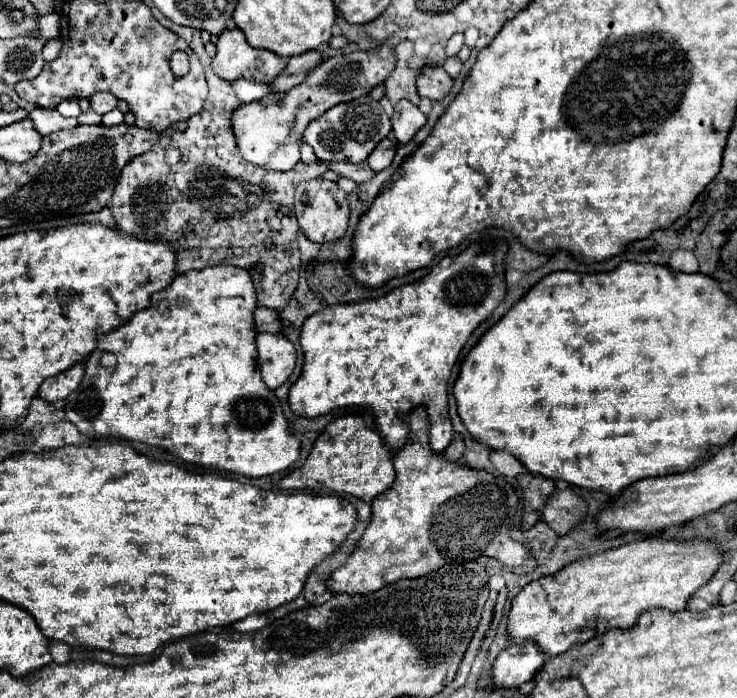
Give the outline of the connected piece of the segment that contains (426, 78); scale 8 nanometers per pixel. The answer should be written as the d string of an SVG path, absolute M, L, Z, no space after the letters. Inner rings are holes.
M425 66L417 76L417 92L429 100L443 100L453 86L451 76L439 66Z

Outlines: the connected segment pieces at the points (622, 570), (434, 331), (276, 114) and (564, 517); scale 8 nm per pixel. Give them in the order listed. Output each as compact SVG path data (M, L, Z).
M645 538L605 550L571 562L553 576L529 582L511 602L507 638L511 644L535 642L543 654L557 656L573 644L603 634L607 628L633 626L635 618L645 610L685 610L689 596L713 576L719 564L719 550L707 542Z
M469 248L455 258L443 258L427 276L413 284L401 286L383 298L355 304L337 304L335 308L325 308L323 312L309 316L299 336L305 358L303 370L297 382L289 388L289 406L293 414L317 418L329 414L331 410L349 406L371 410L375 428L383 436L385 444L391 450L399 450L405 444L405 416L423 404L431 424L431 450L435 454L443 454L443 450L453 440L453 426L447 412L447 380L471 332L505 298L507 290L503 278L503 252L505 250L501 250L501 260L497 260L477 248Z
M353 52L353 54L339 54L333 58L323 60L319 66L315 66L305 80L283 94L283 98L277 98L275 94L255 100L249 104L241 104L231 112L231 126L237 140L237 148L243 154L243 158L251 164L263 166L267 170L291 170L299 162L299 140L291 138L291 132L295 128L297 114L303 108L311 106L311 118L319 118L329 108L341 102L349 102L361 96L367 96L377 84L381 84L393 70L395 60L379 58L379 52Z
M557 488L549 496L549 500L543 508L543 520L557 534L565 534L583 520L585 510L587 510L587 502L583 498L579 498L573 490Z

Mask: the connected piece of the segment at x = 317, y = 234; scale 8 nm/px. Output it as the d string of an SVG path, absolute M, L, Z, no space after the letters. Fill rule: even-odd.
M315 178L301 182L295 192L295 216L299 220L301 232L311 240L311 242L331 242L337 240L345 234L347 220L349 220L349 204L347 204L347 194L341 192L335 182Z

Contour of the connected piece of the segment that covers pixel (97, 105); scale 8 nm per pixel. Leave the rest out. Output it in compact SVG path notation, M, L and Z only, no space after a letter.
M95 92L91 98L89 98L89 102L91 102L91 108L97 112L97 114L107 114L107 112L111 112L113 108L117 108L117 98L115 96L111 96L109 92Z

